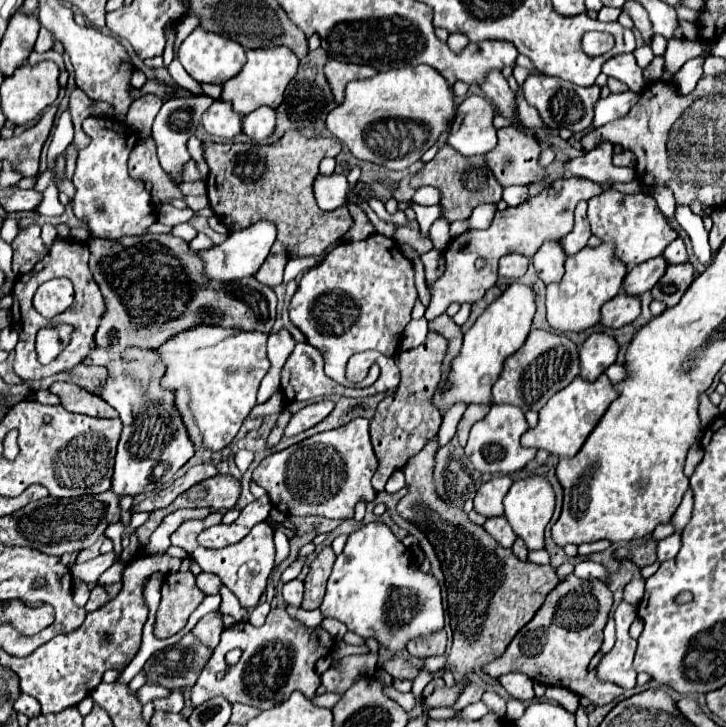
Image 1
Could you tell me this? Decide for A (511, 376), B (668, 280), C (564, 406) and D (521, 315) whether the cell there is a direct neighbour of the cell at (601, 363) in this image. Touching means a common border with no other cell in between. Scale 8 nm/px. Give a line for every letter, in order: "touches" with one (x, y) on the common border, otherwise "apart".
A: touches (579, 360)
B: apart
C: touches (591, 380)
D: apart

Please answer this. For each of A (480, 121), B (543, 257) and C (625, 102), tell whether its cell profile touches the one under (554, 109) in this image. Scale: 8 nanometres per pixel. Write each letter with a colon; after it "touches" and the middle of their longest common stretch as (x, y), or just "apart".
A: apart
B: apart
C: touches (593, 111)

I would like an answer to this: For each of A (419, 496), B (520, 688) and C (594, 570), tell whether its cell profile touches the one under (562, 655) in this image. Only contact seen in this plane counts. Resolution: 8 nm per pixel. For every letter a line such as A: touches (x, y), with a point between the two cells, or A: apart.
A: touches (522, 626)
B: touches (517, 672)
C: touches (589, 578)

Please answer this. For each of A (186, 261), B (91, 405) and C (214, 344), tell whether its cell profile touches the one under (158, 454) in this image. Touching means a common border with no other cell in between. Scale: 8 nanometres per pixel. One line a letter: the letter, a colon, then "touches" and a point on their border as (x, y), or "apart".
A: touches (123, 349)
B: touches (104, 401)
C: touches (164, 372)

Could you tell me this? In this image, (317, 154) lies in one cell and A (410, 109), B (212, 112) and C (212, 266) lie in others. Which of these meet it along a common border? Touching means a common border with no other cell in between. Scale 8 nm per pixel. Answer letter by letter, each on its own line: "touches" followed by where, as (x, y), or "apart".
A: touches (336, 139)
B: touches (218, 139)
C: touches (257, 221)

